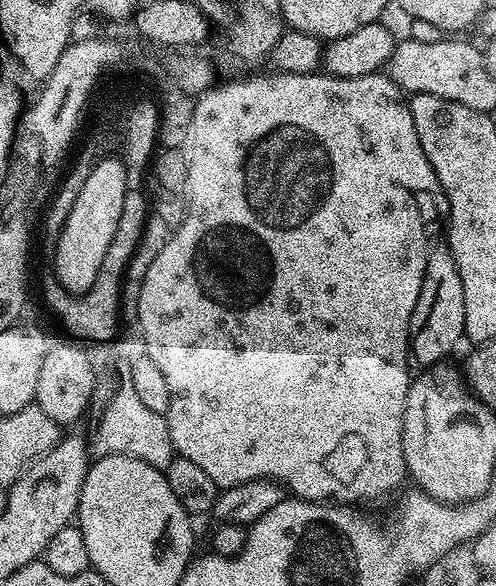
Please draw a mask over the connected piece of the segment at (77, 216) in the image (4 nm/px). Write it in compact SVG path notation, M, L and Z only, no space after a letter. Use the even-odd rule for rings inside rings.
M101 159L94 166L73 202L62 232L54 241L56 279L78 294L93 286L97 270L101 270L101 262L105 262L105 250L109 250L109 242L113 242L113 234L117 234L117 222L121 222L121 210L125 206L128 165L122 159L111 159Z

